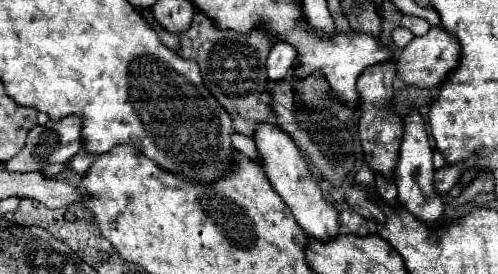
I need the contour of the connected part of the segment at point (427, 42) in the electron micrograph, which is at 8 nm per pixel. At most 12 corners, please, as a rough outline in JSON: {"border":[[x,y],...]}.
{"border":[[431,27],[401,49],[397,77],[439,87],[461,57],[457,39]]}

